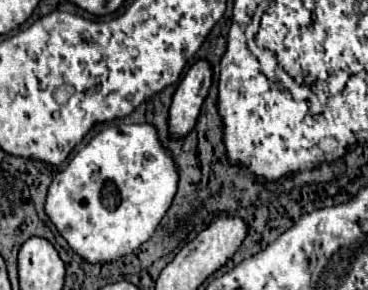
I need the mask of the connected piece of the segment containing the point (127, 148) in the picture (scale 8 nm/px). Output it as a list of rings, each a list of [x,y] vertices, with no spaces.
[[[150,123],[138,125],[110,125],[96,133],[90,143],[80,149],[70,163],[56,173],[48,189],[46,213],[68,241],[68,245],[86,261],[102,263],[130,255],[144,241],[148,241],[166,215],[174,195],[178,191],[178,167],[172,153],[160,143],[158,131]]]

